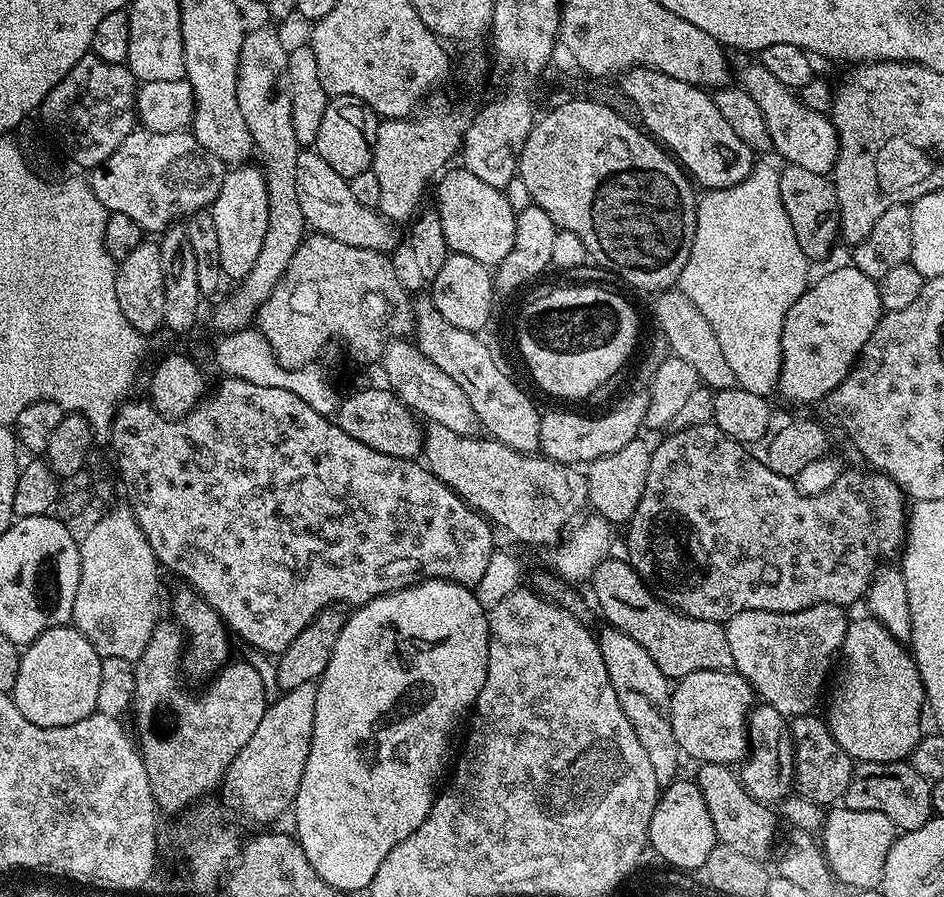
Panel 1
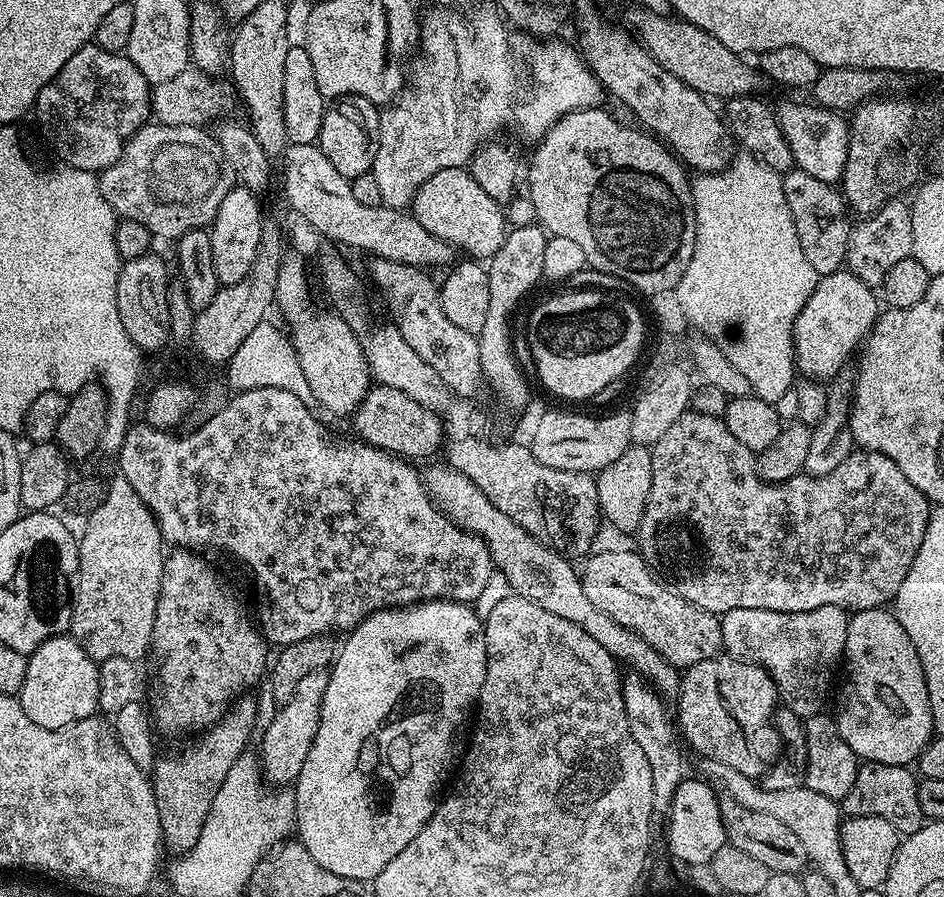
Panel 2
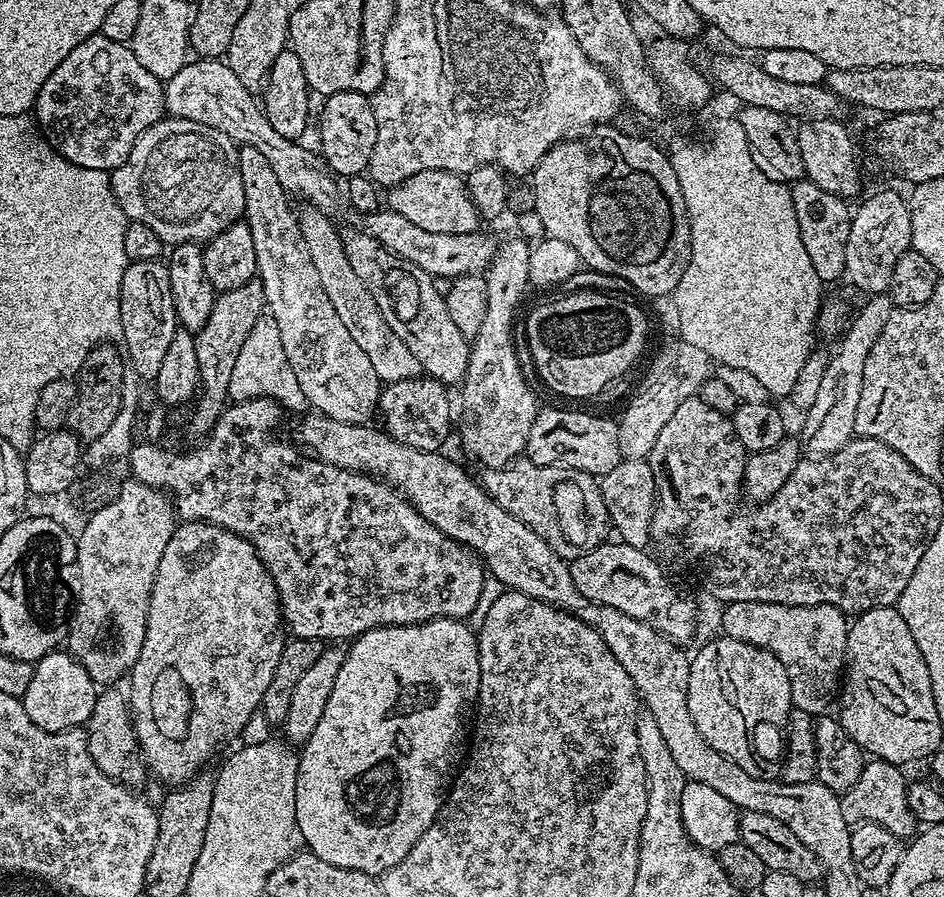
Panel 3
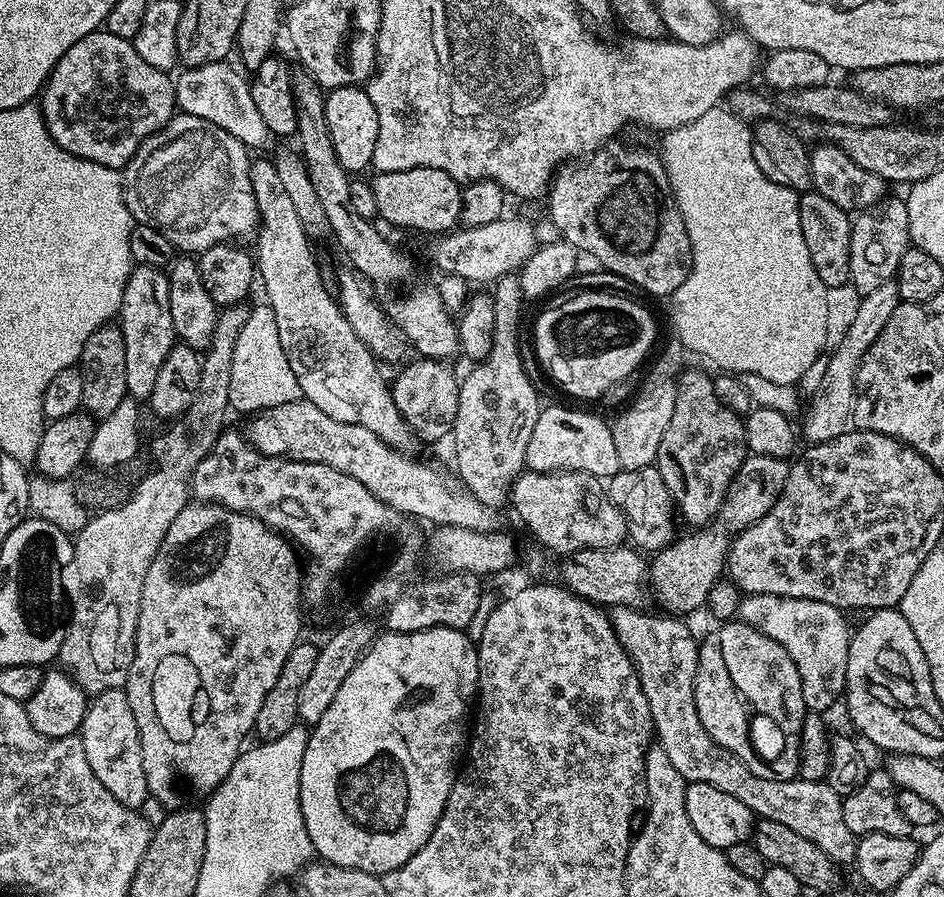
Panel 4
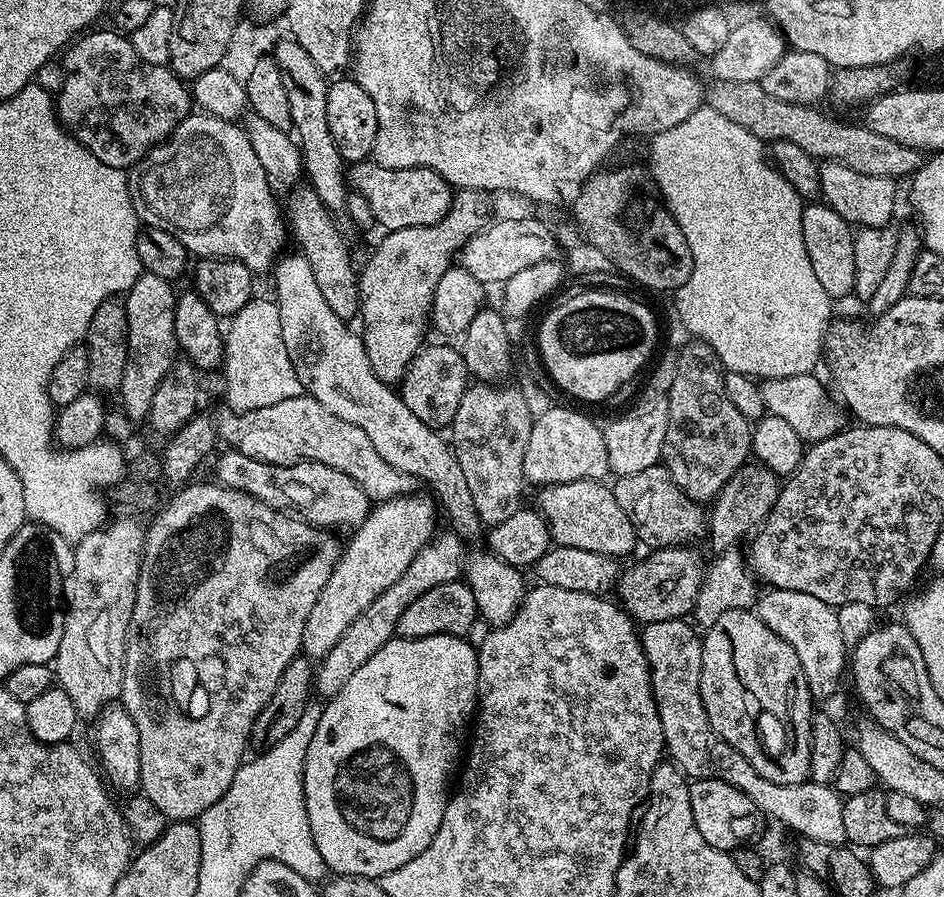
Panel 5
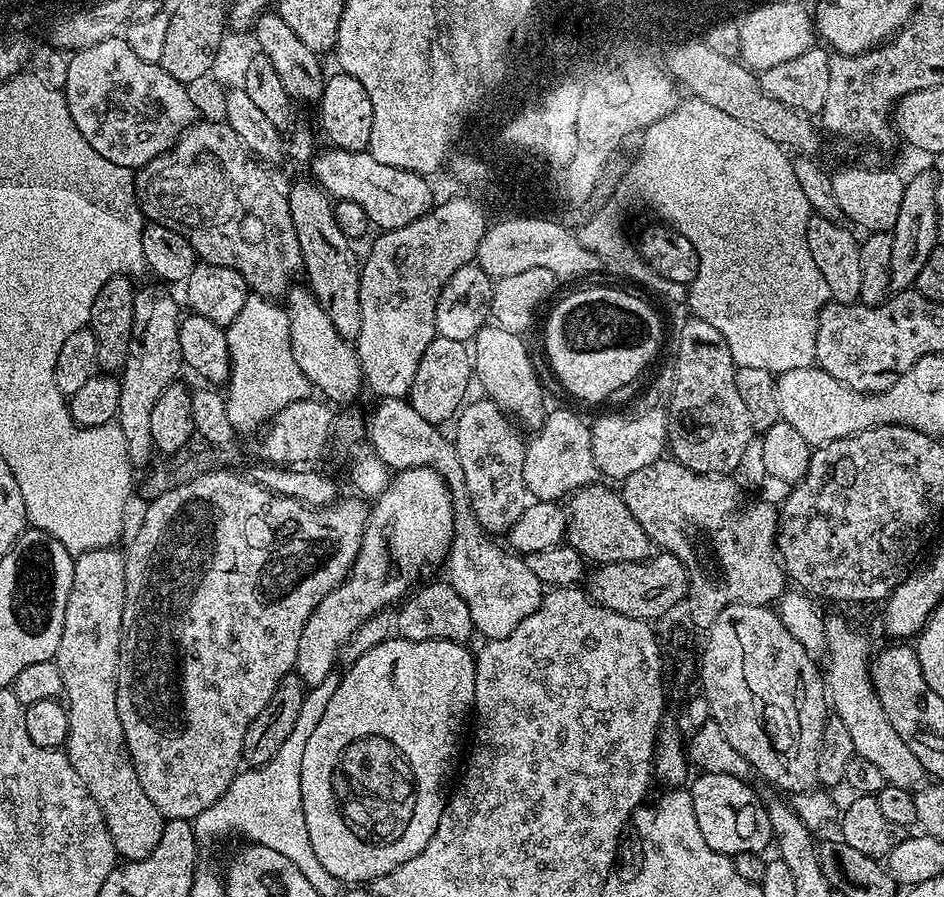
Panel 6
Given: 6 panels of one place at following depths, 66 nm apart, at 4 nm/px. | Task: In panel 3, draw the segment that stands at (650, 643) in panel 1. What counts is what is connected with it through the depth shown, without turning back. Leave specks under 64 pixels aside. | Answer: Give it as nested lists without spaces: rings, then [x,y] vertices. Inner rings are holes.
[[[601,542],[589,552],[583,552],[569,563],[570,578],[574,578],[574,586],[587,598],[600,606],[614,606],[614,610],[622,610],[622,614],[630,614],[630,618],[638,618],[646,622],[654,630],[658,630],[666,639],[681,646],[696,632],[696,608],[684,596],[676,593],[676,588],[664,577],[664,572],[651,560],[645,549],[635,548],[623,542]]]

